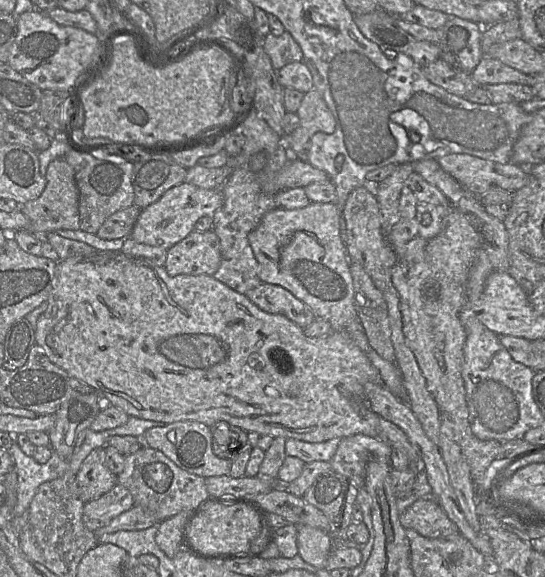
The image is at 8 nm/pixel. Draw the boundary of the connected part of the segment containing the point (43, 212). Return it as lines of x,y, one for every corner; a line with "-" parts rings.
63,159
53,160
46,172
46,187
35,200
19,209
29,218
29,232
56,232
58,230
79,230
79,190
75,181
74,169

